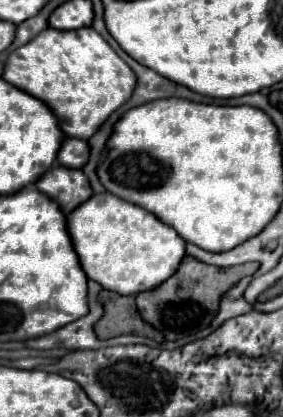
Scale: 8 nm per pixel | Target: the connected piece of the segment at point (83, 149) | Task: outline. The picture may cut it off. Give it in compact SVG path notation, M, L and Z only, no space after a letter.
M65 138L59 150L59 162L67 168L83 168L89 160L89 142L77 138Z

